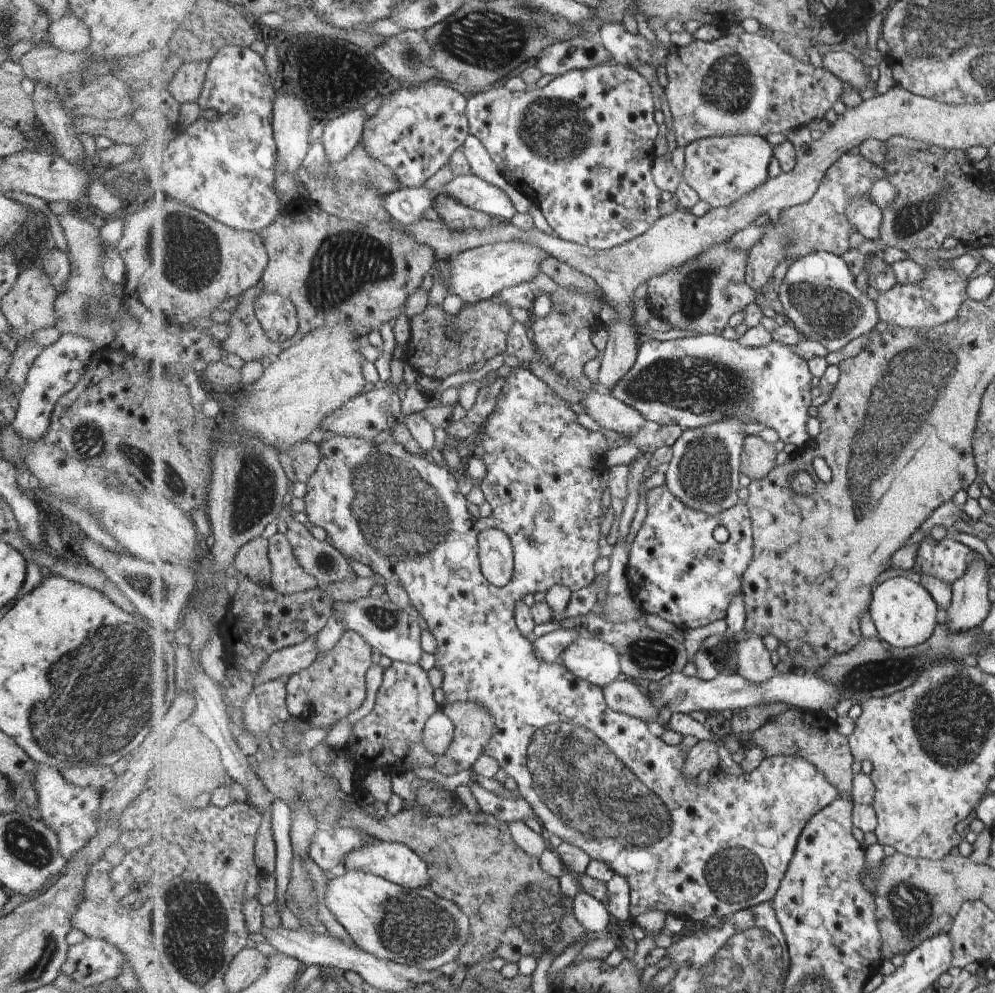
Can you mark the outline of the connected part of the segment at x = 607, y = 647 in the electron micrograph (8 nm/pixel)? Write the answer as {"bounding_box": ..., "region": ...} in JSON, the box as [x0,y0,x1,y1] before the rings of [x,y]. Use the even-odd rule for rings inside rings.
{"bounding_box":[560,635,621,688],"region":[[[593,635],[572,642],[560,656],[561,664],[577,678],[605,688],[621,676],[620,654],[614,646]]]}

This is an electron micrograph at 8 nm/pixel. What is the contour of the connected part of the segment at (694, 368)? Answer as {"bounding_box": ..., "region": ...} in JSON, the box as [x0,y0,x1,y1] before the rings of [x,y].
{"bounding_box":[611,332,813,449],"region":[[[703,332],[697,336],[686,337],[674,341],[657,341],[649,340],[641,344],[636,365],[619,381],[611,390],[614,397],[617,397],[621,402],[625,402],[629,406],[636,408],[649,421],[655,421],[662,425],[679,425],[684,430],[707,426],[716,422],[721,422],[726,418],[741,417],[751,415],[755,422],[763,423],[767,428],[774,429],[779,438],[786,443],[793,443],[797,449],[807,446],[811,440],[811,435],[807,432],[807,420],[809,420],[809,406],[813,402],[811,396],[811,388],[813,388],[813,373],[809,368],[809,361],[799,356],[792,351],[791,346],[782,344],[781,342],[773,341],[770,345],[757,348],[744,347],[738,340],[726,339],[723,335],[707,335]]]}

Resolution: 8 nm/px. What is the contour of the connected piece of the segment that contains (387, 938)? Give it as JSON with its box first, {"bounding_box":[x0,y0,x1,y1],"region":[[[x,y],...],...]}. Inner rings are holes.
{"bounding_box":[324,871,471,972],"region":[[[349,871],[329,882],[324,902],[361,949],[382,959],[416,966],[426,971],[437,972],[443,964],[455,960],[471,936],[469,915],[455,901],[438,895],[428,885],[409,889],[373,873]]]}

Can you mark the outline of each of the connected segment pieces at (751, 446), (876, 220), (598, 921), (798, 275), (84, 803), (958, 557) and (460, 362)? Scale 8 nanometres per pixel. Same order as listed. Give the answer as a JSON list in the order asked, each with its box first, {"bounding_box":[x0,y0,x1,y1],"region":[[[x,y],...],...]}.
[{"bounding_box":[741,435,777,479],"region":[[[749,435],[744,444],[741,470],[749,479],[764,479],[777,468],[777,450],[759,435]]]},{"bounding_box":[848,197,884,241],"region":[[[869,197],[852,199],[848,206],[848,217],[856,224],[860,234],[867,240],[877,241],[881,236],[882,220],[884,214],[882,208]]]},{"bounding_box":[572,890,612,932],"region":[[[580,890],[575,895],[572,905],[579,922],[588,932],[605,932],[605,928],[611,922],[612,914],[603,901],[597,900],[591,894]]]},{"bounding_box":[779,251,879,354],"region":[[[829,251],[799,256],[786,272],[779,290],[784,314],[804,338],[824,343],[833,354],[845,350],[853,338],[871,333],[879,324],[877,298],[861,286],[861,278],[841,255]]]},{"bounding_box":[33,764,103,862],"region":[[[36,764],[34,770],[33,788],[36,792],[40,820],[58,838],[58,851],[67,862],[87,844],[89,837],[93,834],[93,813],[98,808],[103,790],[93,792],[93,789],[66,783],[61,771],[39,764]]]},{"bounding_box":[917,535,978,584],"region":[[[925,535],[918,546],[917,578],[935,577],[953,584],[968,573],[978,558],[976,554],[969,546],[949,537],[936,541]]]},{"bounding_box":[405,300,516,380],"region":[[[485,300],[476,304],[475,307],[472,304],[464,306],[454,316],[444,312],[441,305],[432,306],[427,308],[425,312],[409,320],[409,324],[411,326],[411,337],[405,352],[405,362],[413,370],[420,372],[420,374],[443,380],[447,376],[459,372],[459,370],[461,372],[472,370],[474,364],[479,364],[481,361],[487,362],[491,358],[495,358],[497,354],[506,352],[508,349],[508,338],[512,332],[512,328],[516,325],[516,321],[508,304],[499,305],[493,302],[493,300]]]}]

